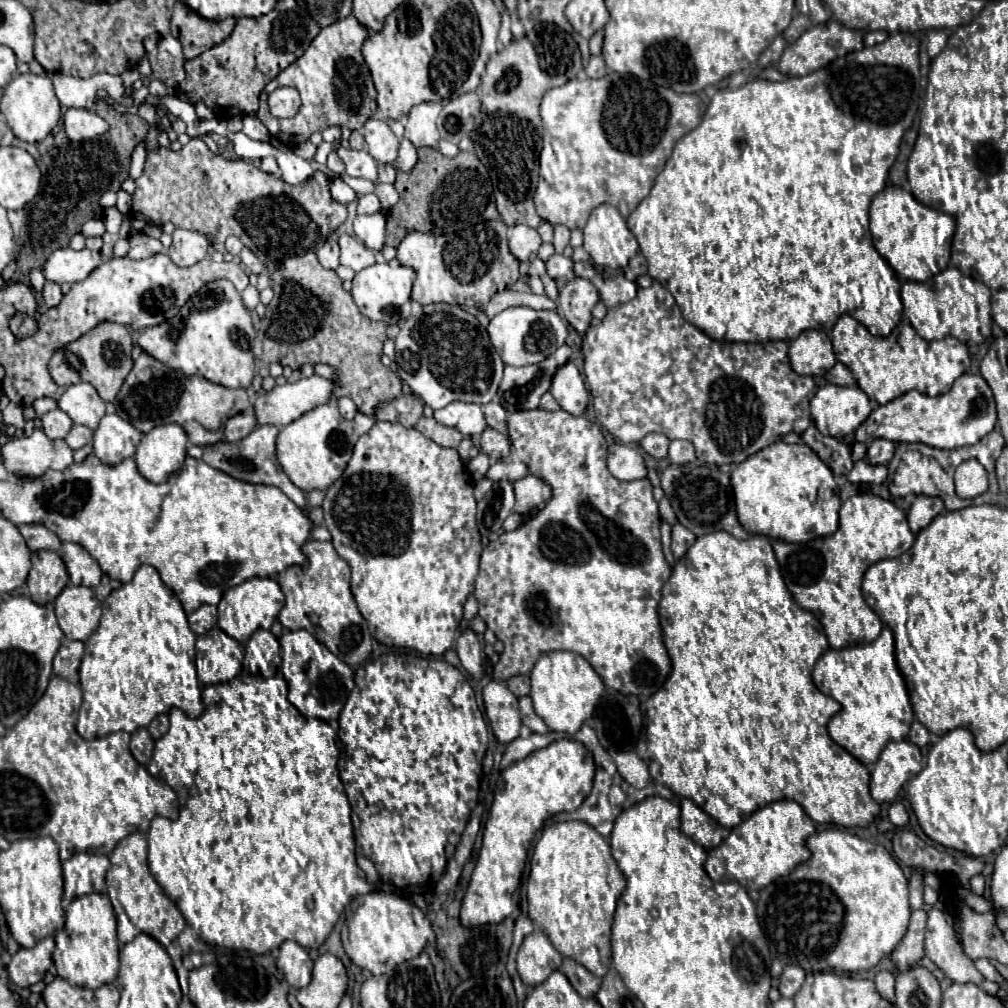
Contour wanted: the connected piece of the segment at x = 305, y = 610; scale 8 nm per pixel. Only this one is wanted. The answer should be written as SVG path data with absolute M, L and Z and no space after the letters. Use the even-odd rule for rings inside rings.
M309 540L303 546L303 552L309 558L309 566L291 566L279 574L277 582L285 594L285 606L279 612L279 622L287 630L307 630L315 634L327 650L343 658L349 666L365 662L371 654L373 636L367 628L365 618L357 610L355 598L349 590L349 564L335 552L331 542Z

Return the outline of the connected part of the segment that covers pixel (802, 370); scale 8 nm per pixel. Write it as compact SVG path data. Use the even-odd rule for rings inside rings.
M805 330L789 346L791 368L801 376L823 376L833 368L835 354L831 340L821 330Z

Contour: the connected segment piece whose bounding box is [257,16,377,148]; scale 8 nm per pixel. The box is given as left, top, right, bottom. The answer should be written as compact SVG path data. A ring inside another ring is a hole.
M347 16L337 20L335 24L321 28L315 40L309 44L305 54L297 58L291 66L287 66L275 80L271 80L259 96L259 110L257 118L265 124L269 134L277 138L287 148L295 148L301 142L307 142L311 134L323 132L329 126L347 126L349 130L361 130L363 124L377 112L375 102L375 86L361 56L361 46L367 40L367 28L357 22L355 16ZM291 86L297 88L301 94L301 108L297 116L281 120L273 118L267 108L267 94Z

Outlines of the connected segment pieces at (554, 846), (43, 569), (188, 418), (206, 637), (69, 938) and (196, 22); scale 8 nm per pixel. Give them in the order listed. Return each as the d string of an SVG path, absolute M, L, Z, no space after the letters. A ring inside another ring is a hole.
M579 820L545 826L543 836L535 844L535 850L531 856L531 874L527 882L529 918L547 932L553 946L563 956L573 958L577 964L585 966L595 976L607 974L611 966L611 924L613 924L615 904L623 888L625 888L625 876L621 874L621 870L617 868L611 856L607 838L597 834L595 828Z
M39 550L31 554L33 568L27 578L31 600L37 604L51 604L59 592L69 584L65 562L57 552Z
M143 352L135 360L131 374L125 378L113 404L117 414L143 434L161 424L179 424L193 444L207 446L223 440L223 426L227 418L247 410L249 400L243 388L231 390L201 376L185 376Z
M211 628L197 638L197 676L209 686L235 678L243 662L243 646L221 628Z
M85 894L75 898L65 910L65 926L55 936L53 962L57 974L73 986L99 988L117 978L119 970L119 942L115 932L115 912L107 894Z
M175 2L171 14L171 26L179 28L179 40L183 44L185 58L195 58L211 46L223 42L235 28L235 18L225 18L221 22L205 20L195 14L187 4Z

